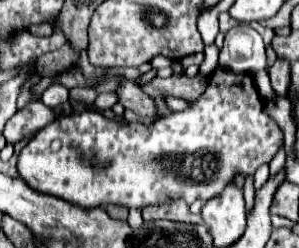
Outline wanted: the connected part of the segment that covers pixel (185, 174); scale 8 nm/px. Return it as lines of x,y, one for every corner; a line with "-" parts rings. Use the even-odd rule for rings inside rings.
215,68
207,80
205,92
189,102
189,108
181,112
171,112
169,116
157,118
151,124
141,122
119,122
109,120
103,114
85,110
81,114
71,114
53,120
49,126
39,130
33,140
19,154
19,176
43,194
63,198
75,206
95,208
95,206
125,206
125,208
147,208
163,202
193,200
207,202
219,196
229,184
235,182
237,174
243,178
253,176
261,164
269,164
283,144
283,132
277,122
267,114
265,102
255,90
255,80
251,74
235,74
233,70

